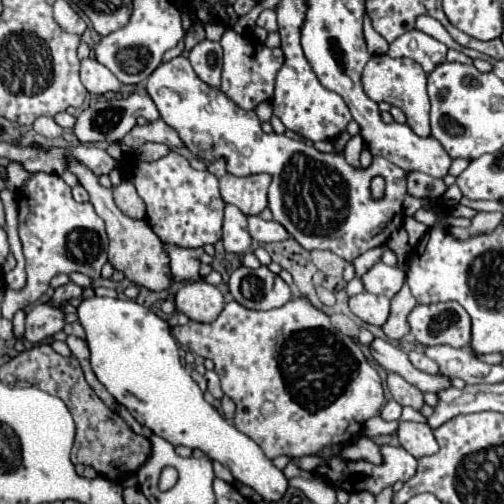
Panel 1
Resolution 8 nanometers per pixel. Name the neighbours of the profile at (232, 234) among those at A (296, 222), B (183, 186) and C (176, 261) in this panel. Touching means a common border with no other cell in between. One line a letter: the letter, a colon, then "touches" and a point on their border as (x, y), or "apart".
A: apart
B: touches (222, 221)
C: apart

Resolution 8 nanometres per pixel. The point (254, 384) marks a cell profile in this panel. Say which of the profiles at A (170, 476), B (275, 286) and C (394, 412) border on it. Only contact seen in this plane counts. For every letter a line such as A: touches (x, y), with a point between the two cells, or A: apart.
A: apart
B: touches (261, 309)
C: touches (382, 406)

